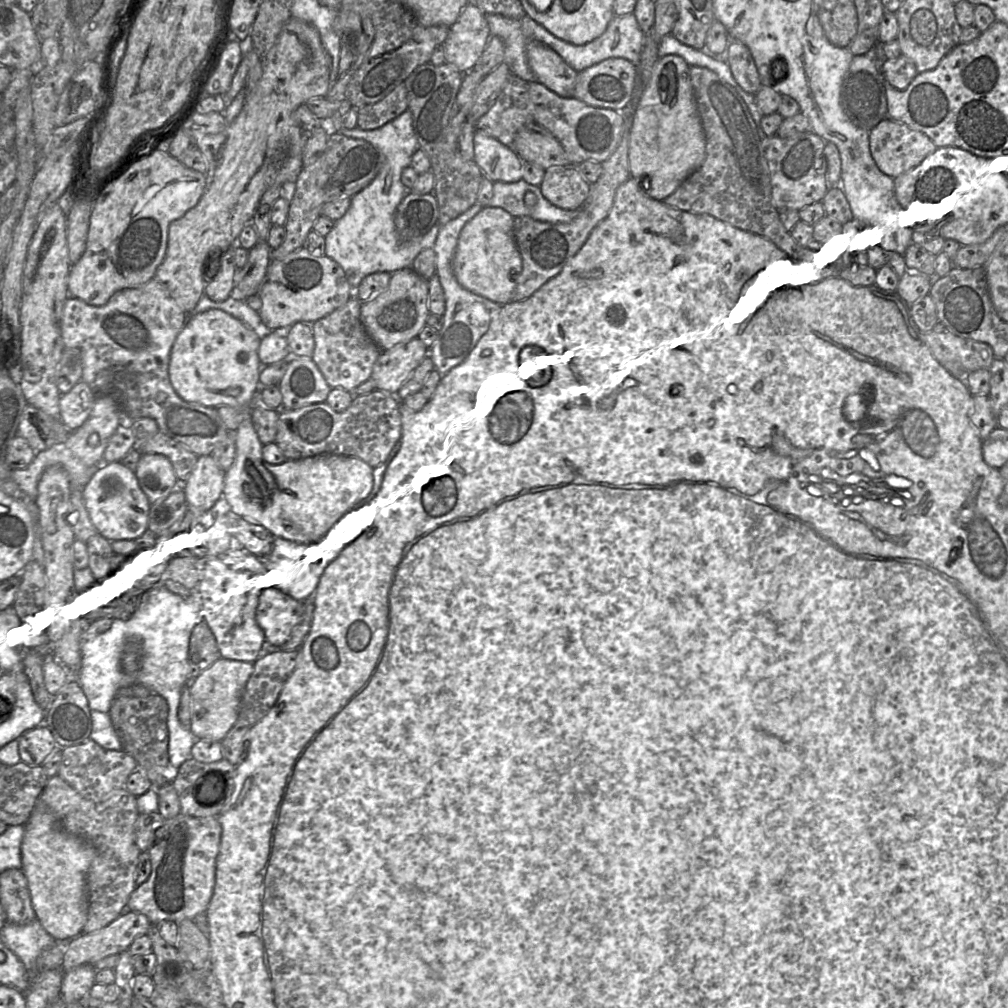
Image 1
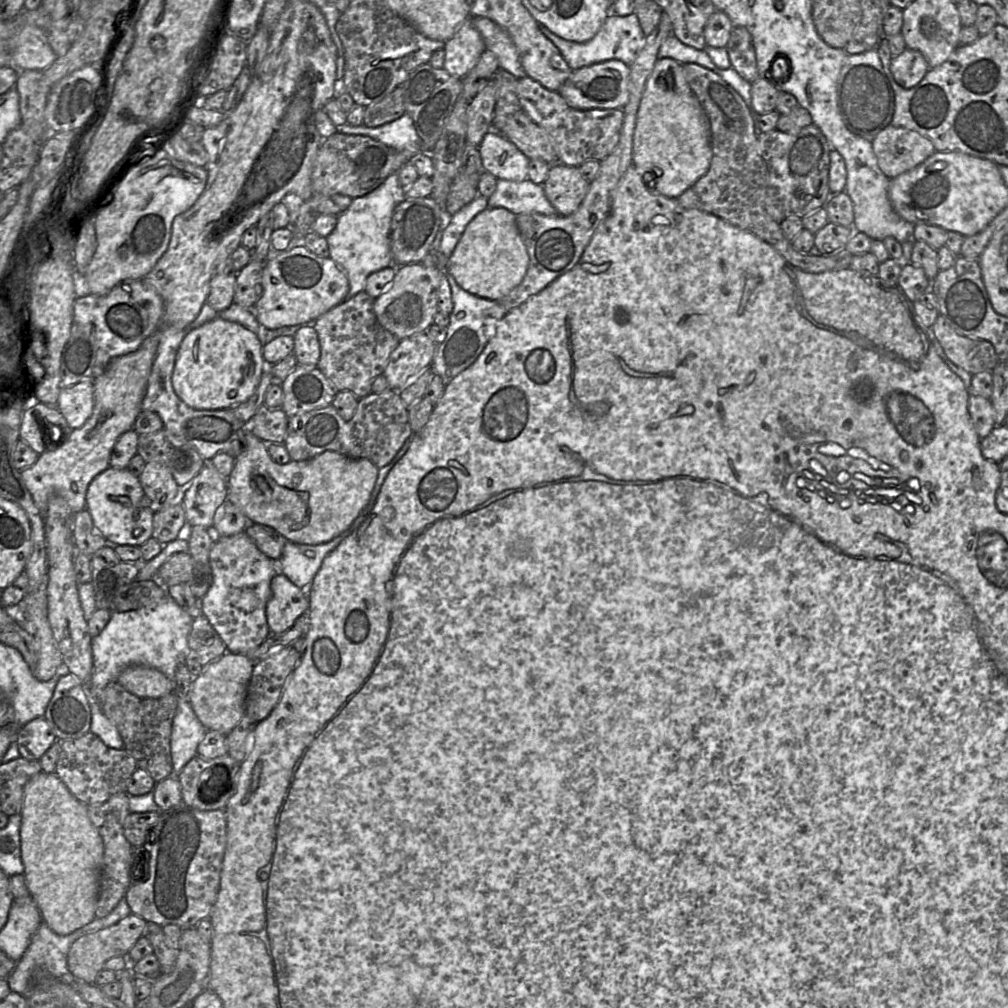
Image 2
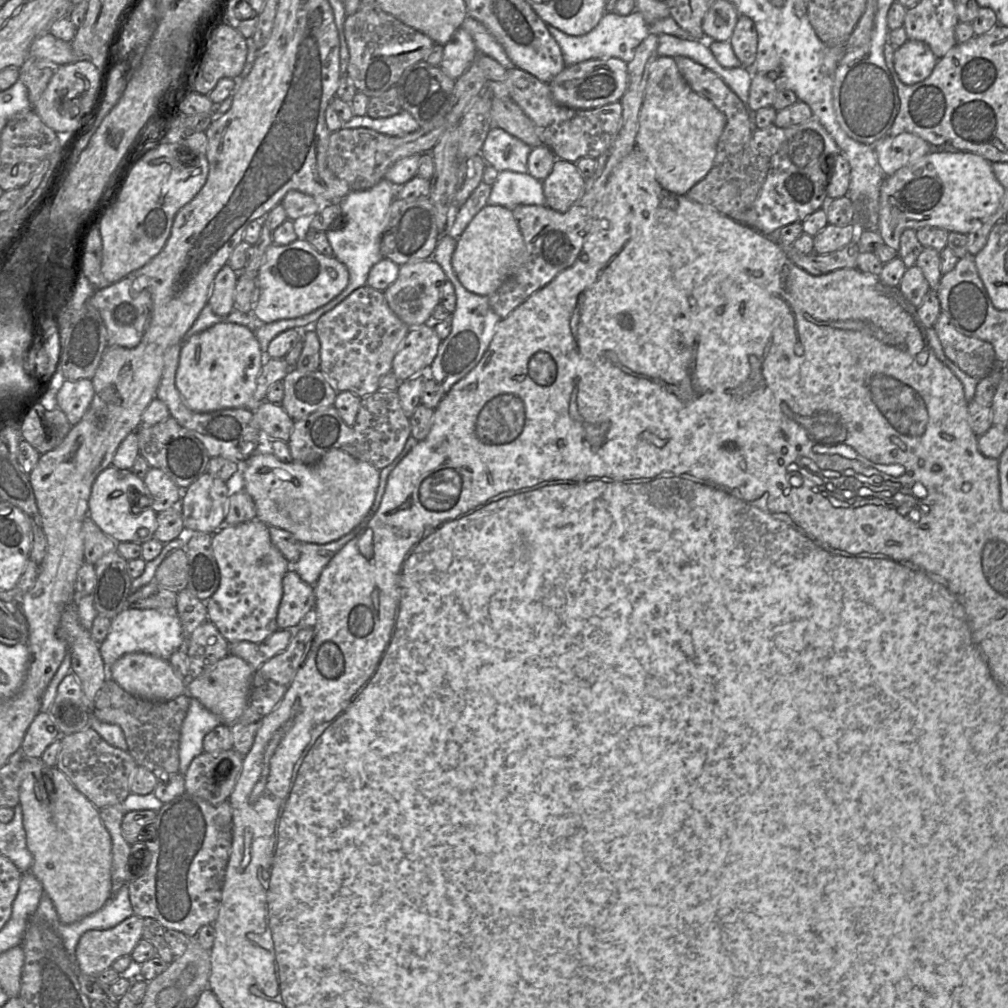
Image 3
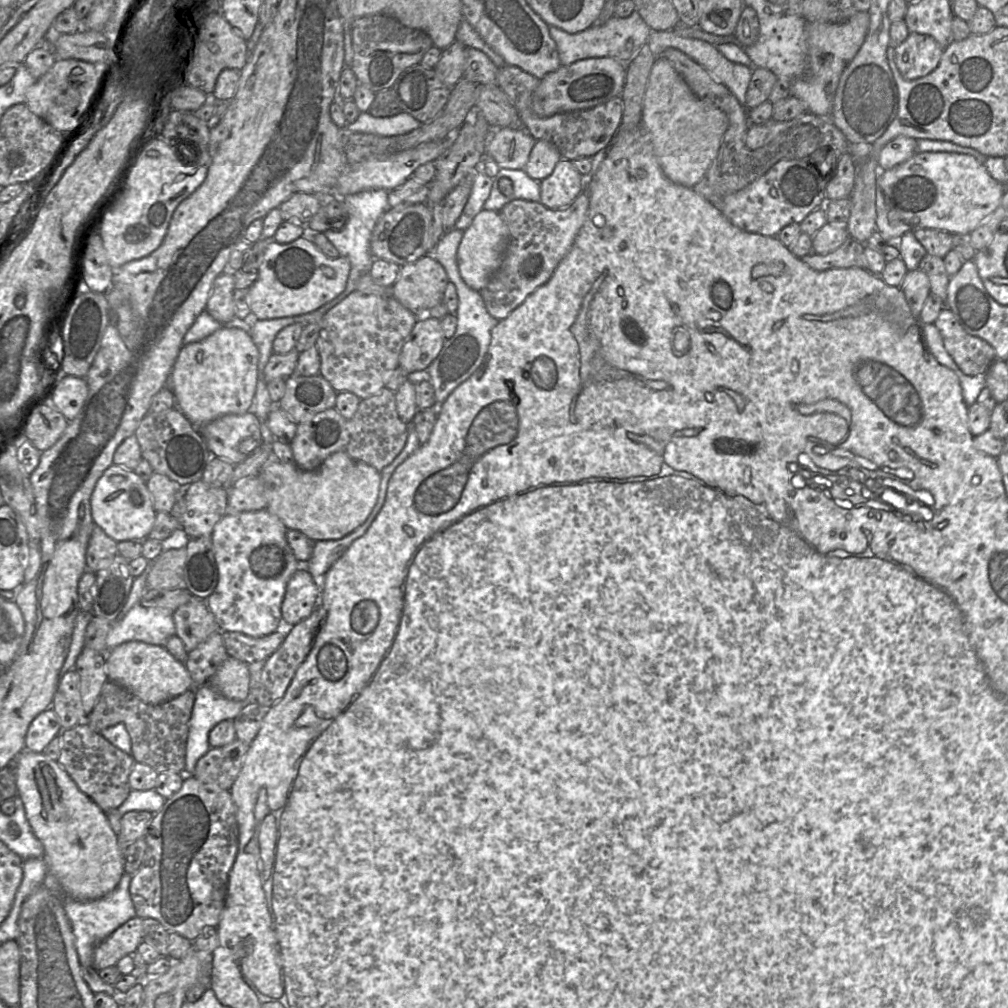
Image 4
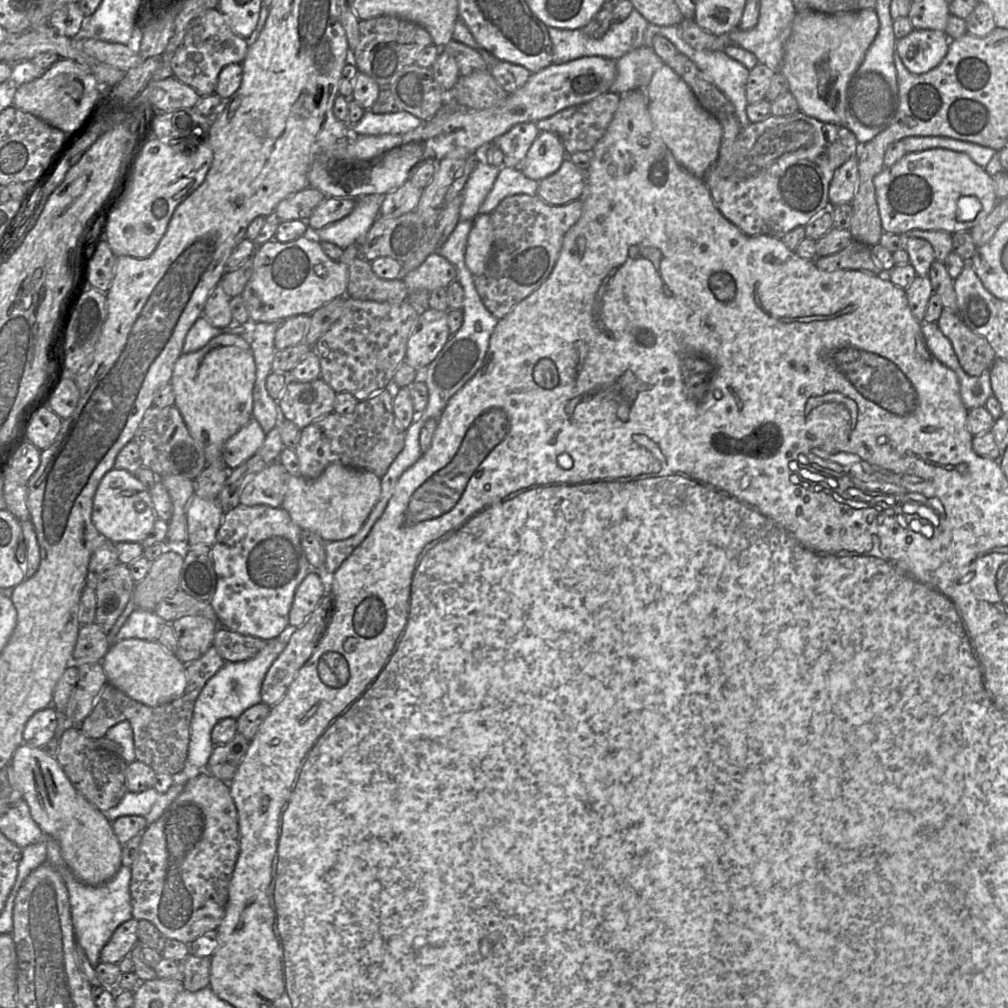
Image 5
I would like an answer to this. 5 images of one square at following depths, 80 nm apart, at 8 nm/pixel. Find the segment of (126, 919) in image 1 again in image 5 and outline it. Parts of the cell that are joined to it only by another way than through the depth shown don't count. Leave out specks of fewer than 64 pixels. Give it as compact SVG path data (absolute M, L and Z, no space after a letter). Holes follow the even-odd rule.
M131 918L115 930L101 951L101 962L118 964L125 956L130 955L138 943L138 924L139 920Z

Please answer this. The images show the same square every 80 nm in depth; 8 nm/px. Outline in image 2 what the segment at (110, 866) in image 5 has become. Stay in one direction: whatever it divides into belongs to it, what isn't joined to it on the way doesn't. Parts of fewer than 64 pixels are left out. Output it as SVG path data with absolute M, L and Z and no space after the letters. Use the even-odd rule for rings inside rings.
M39 772L25 785L21 809L21 859L27 889L44 922L59 935L68 935L95 918L100 891L103 840L88 816L88 806L80 802L55 773Z

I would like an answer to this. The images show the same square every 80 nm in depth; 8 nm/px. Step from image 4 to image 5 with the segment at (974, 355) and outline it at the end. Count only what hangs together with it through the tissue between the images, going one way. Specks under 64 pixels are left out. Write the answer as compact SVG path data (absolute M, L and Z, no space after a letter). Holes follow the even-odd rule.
M944 308L936 324L950 340L961 367L969 376L979 376L991 367L996 358L994 350L986 339L969 329L957 313Z

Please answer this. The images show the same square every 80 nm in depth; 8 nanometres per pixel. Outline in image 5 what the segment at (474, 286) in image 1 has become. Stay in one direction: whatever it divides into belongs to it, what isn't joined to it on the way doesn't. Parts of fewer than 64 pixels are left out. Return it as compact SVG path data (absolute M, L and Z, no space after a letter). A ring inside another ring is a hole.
M478 214L473 220L465 249L465 265L475 277L481 275L491 258L494 232L490 214Z

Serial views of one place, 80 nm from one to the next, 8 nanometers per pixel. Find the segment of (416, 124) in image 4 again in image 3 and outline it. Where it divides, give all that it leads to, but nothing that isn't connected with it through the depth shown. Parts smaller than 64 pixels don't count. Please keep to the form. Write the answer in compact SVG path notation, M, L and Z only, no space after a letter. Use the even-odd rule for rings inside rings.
M404 110L397 115L380 119L373 119L367 115L354 116L350 121L343 123L342 128L367 128L394 137L403 137L420 129L417 121Z

